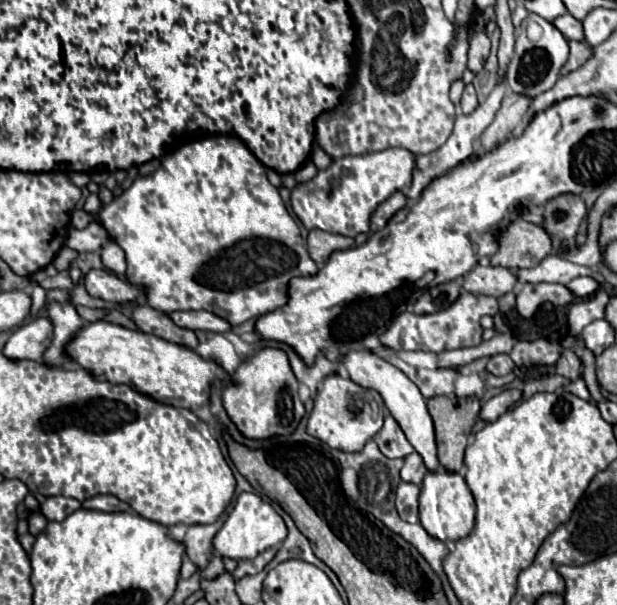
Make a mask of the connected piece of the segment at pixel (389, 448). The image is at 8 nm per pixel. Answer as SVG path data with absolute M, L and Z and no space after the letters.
M392 415L384 419L384 427L376 435L376 443L388 459L404 459L414 451Z

